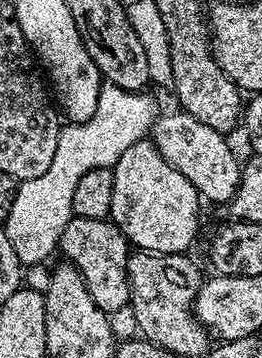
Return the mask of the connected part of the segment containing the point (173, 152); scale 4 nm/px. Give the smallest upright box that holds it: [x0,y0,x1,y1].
[152,112,242,203]

